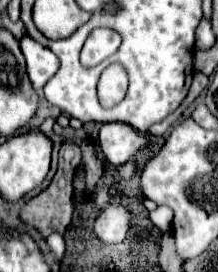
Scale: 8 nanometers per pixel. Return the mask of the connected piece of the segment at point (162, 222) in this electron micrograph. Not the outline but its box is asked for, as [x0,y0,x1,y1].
[149,205,173,233]

